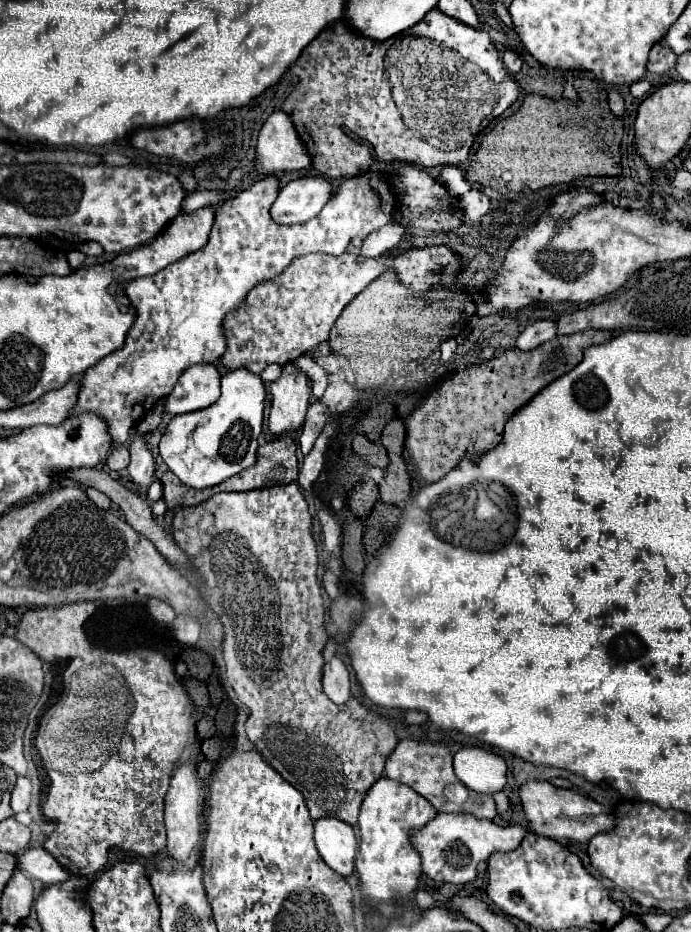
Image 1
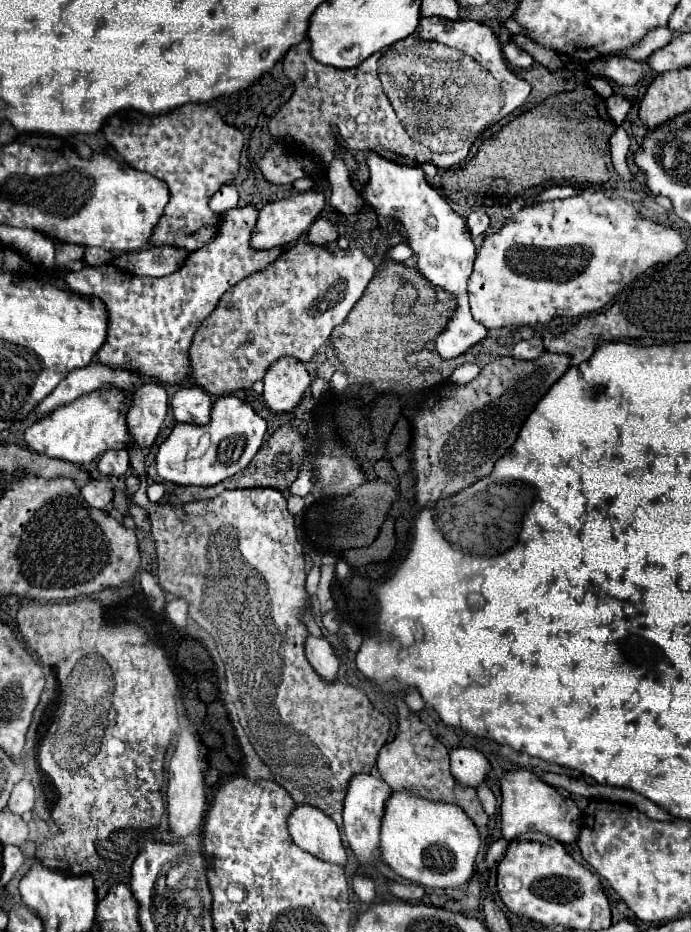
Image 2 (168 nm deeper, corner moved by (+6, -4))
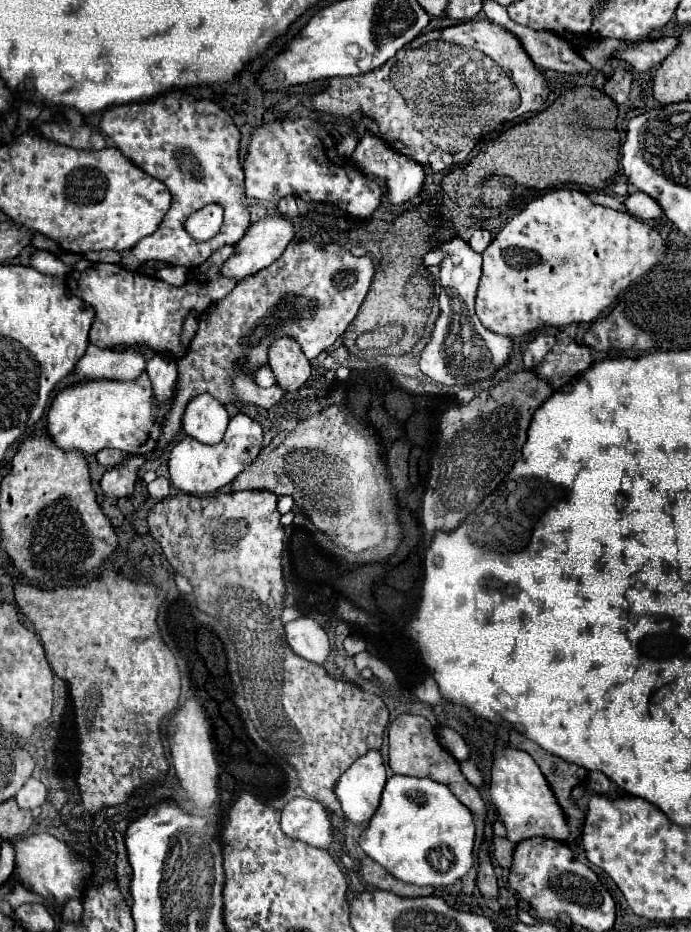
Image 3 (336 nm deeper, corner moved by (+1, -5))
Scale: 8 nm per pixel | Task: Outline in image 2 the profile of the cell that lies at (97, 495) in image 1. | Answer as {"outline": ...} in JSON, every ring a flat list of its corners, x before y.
{"outline":[[92,481,92,483,86,483,80,491,82,491,82,497,96,509,104,509,112,501,112,487,110,487,110,483]]}

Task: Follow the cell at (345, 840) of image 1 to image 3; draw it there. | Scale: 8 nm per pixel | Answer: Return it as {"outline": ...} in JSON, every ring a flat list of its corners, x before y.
{"outline":[[295,798,281,810,281,830,311,846,327,848,333,840,325,808,311,798]]}

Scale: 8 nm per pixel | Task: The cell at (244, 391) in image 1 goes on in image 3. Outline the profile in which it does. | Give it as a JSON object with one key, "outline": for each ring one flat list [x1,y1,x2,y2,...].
{"outline":[[239,412,237,416,231,418,229,428,225,432,225,438,219,444,203,446,197,440,193,440,191,436,187,436,171,450,171,454,169,454,171,482,181,492,187,492,193,496,211,494,211,492,231,484,237,478,237,474,257,458,257,454,261,450,261,442,263,442,261,424,251,420,243,412]]}

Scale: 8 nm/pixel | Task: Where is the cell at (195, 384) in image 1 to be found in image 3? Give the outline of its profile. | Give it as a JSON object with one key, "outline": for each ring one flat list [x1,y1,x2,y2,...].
{"outline":[[201,394,187,404,183,424,185,434,199,440,201,444,211,446,221,442,229,424,229,414,225,406,211,394]]}

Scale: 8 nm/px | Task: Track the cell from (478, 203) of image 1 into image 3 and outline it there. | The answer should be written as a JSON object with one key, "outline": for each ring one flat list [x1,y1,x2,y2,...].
{"outline":[[477,230,477,232,473,232,473,238,469,240,469,246,471,246,477,254,483,254,485,248,489,246,489,242,491,242,491,234,489,234,487,230]]}

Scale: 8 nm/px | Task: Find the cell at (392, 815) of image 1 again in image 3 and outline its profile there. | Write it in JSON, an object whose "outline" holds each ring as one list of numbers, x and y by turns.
{"outline":[[369,750,363,758,337,780,335,794,341,802,343,814,353,822,367,826,369,818,379,806,383,786,387,782,387,770,379,750]]}

